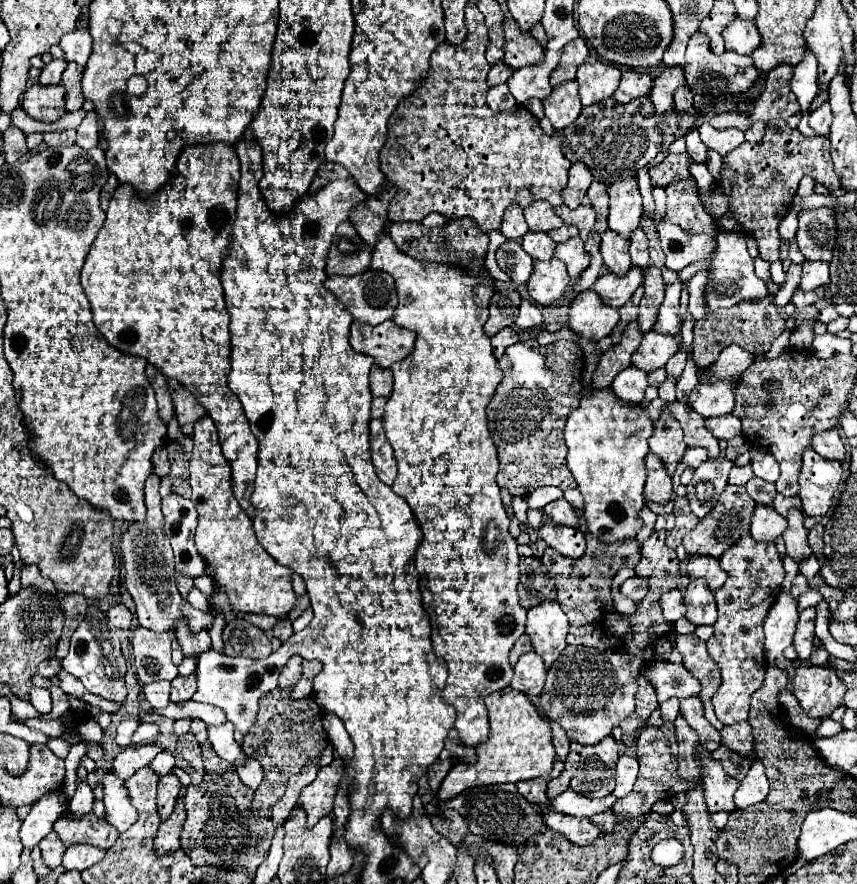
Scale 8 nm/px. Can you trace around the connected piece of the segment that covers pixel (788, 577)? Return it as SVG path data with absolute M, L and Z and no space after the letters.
M785 556L785 560L783 560L783 566L785 566L785 580L783 580L781 594L783 594L783 592L789 592L789 588L791 588L791 584L793 584L795 576L799 574L799 568L797 568L797 564L795 564L795 562L793 562L789 556Z

